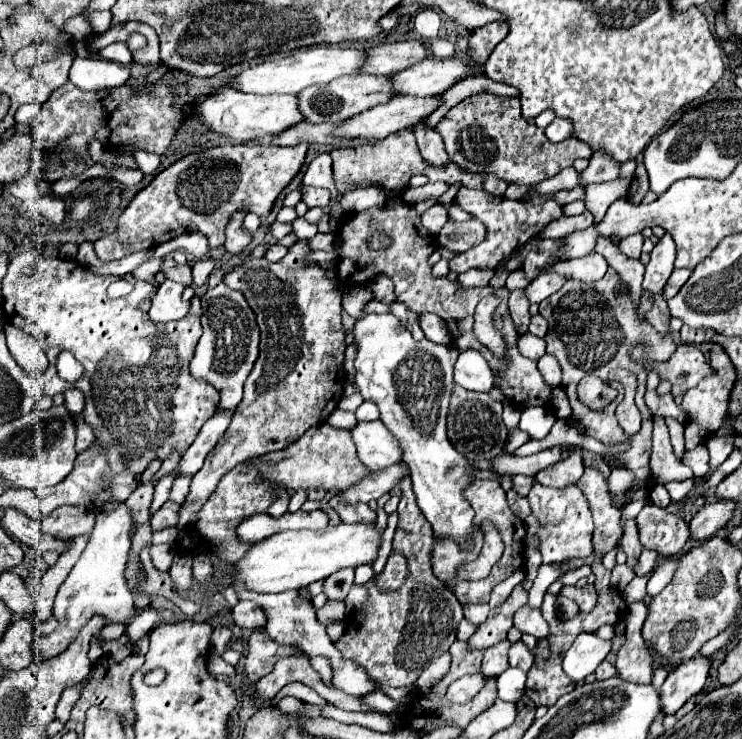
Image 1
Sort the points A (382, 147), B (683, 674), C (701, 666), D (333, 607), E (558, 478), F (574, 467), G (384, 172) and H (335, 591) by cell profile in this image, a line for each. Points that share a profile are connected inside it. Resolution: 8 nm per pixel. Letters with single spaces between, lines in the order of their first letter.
A G
B C
D
E F
H

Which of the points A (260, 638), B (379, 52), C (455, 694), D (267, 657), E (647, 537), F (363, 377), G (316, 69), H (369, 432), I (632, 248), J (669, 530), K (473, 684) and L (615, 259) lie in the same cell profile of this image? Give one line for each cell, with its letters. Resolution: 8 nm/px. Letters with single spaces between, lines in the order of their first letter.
A D
B
C K
E J
F
G
H
I
L

